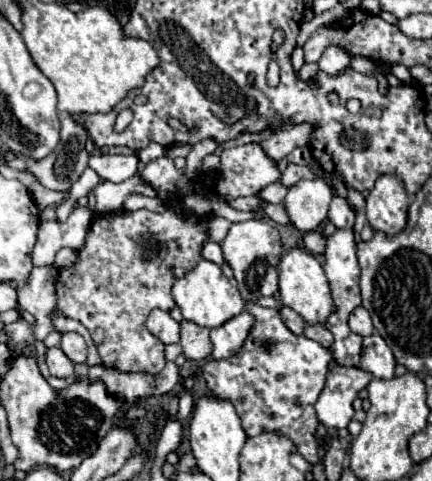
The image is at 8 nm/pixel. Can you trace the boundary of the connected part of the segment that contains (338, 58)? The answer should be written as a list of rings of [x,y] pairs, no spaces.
[[[327,47],[327,51],[323,53],[323,57],[319,61],[319,69],[329,73],[331,77],[339,77],[345,69],[349,69],[349,61],[351,61],[351,55],[345,53],[345,49]]]

